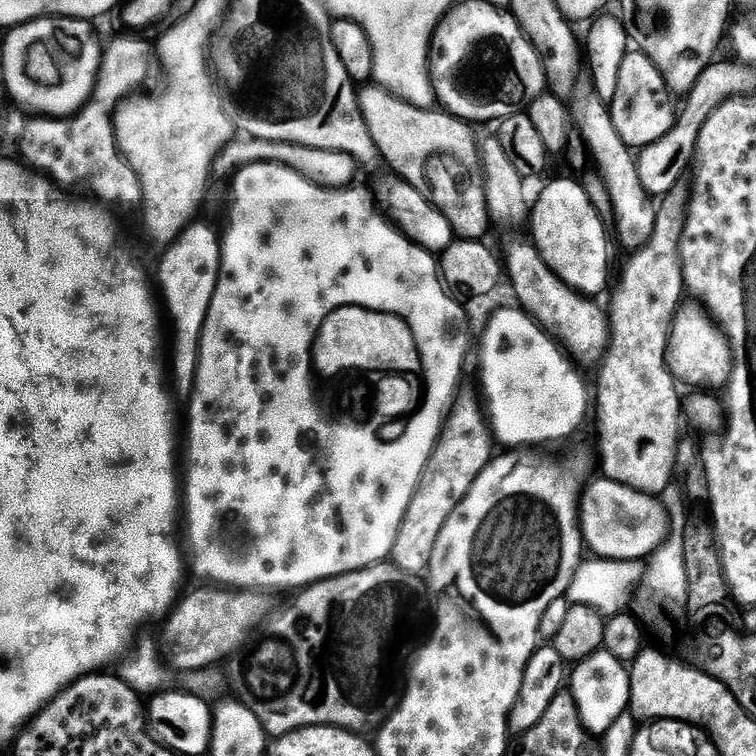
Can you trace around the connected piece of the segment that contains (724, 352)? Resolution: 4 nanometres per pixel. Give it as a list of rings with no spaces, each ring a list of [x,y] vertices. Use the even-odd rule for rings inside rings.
[[[683,303],[672,320],[668,342],[668,366],[673,377],[679,381],[694,378],[723,387],[731,380],[734,372],[731,344],[705,309],[699,303],[691,303]]]

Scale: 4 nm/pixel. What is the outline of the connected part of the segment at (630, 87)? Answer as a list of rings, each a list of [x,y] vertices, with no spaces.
[[[629,50],[626,58],[622,58],[622,74],[618,74],[618,90],[614,94],[614,98],[610,101],[610,111],[614,128],[626,147],[631,150],[646,148],[652,143],[658,142],[674,127],[678,108],[677,105],[672,105],[672,100],[674,100],[673,93],[668,89],[668,84],[664,80],[660,66],[654,62],[650,62],[650,58],[646,58],[646,54],[642,54],[639,50]]]

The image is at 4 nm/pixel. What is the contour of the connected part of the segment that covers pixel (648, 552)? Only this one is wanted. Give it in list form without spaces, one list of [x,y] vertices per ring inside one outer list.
[[[603,482],[588,488],[588,497],[579,505],[580,530],[584,543],[597,557],[606,560],[639,560],[652,556],[669,533],[668,513],[655,495]]]

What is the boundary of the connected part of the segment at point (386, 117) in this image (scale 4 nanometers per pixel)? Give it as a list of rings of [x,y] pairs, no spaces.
[[[375,82],[361,87],[358,95],[362,118],[366,122],[370,138],[374,138],[379,159],[385,160],[395,175],[422,193],[448,219],[457,237],[465,240],[487,237],[490,217],[484,189],[484,174],[480,166],[478,139],[476,140],[475,134],[472,133],[475,132],[473,125],[443,110],[425,110],[410,106],[405,100],[398,99],[393,92],[387,92]]]

